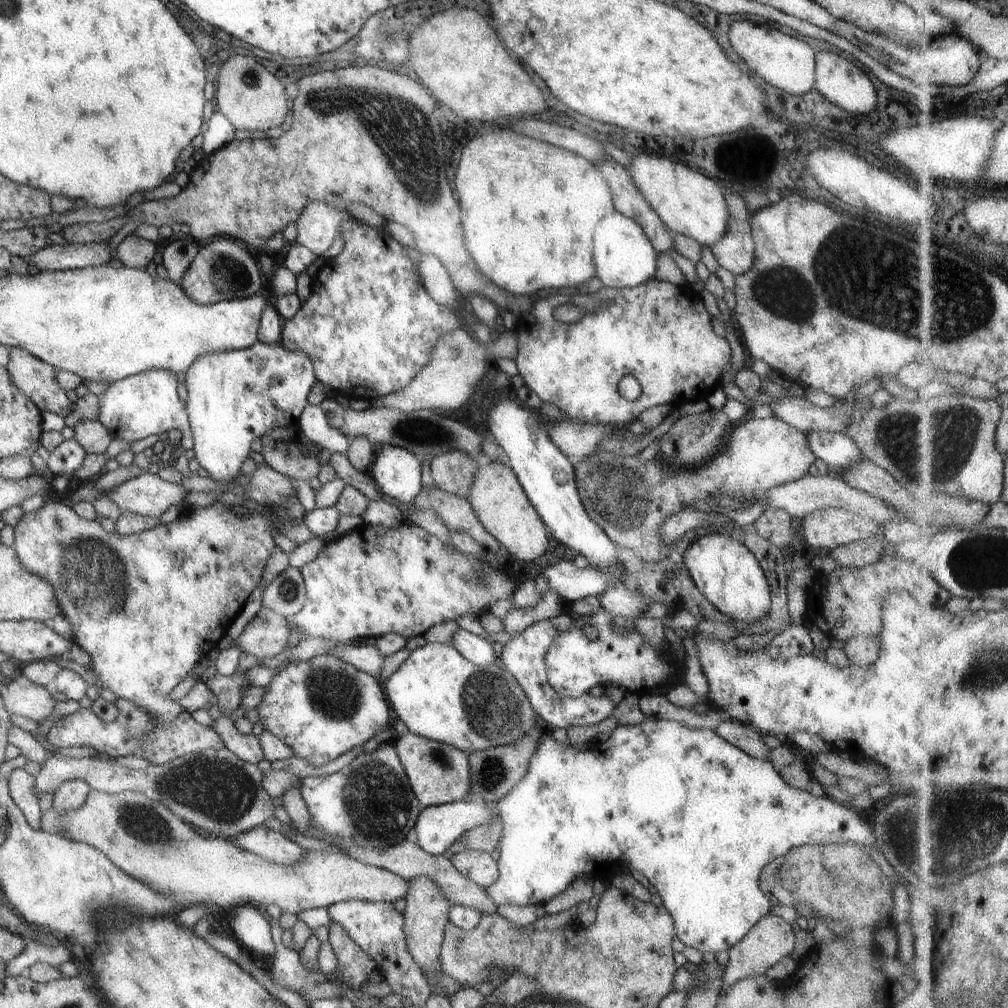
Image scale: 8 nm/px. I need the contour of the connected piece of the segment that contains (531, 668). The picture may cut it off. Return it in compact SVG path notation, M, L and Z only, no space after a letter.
M541 619L520 633L511 636L511 640L508 640L502 646L497 662L506 671L509 671L511 676L515 677L517 684L523 690L535 714L552 728L566 729L570 726L597 724L605 717L608 717L615 707L605 693L593 696L587 692L577 697L561 697L548 683L543 664L543 654L547 652L549 644L555 640L557 634L559 632L551 626L551 620Z

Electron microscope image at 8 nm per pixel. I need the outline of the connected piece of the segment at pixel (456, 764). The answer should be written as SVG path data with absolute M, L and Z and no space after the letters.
M409 732L395 739L393 748L407 775L411 792L417 797L420 809L468 798L471 790L468 752Z

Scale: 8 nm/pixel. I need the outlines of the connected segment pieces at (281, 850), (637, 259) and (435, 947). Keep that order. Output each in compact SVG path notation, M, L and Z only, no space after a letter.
M257 825L245 832L239 832L229 839L237 848L270 860L273 864L291 866L303 856L303 848L285 835L264 825Z
M615 210L595 225L591 246L592 263L595 264L593 277L602 287L631 288L647 282L654 277L657 255L639 224Z
M415 876L411 880L407 880L407 894L405 894L406 905L403 915L403 934L405 935L407 952L413 962L419 966L423 974L427 976L427 983L431 986L432 994L445 996L445 992L439 988L439 984L433 980L433 974L442 972L439 966L439 952L443 940L443 927L448 921L448 912L450 904L447 902L447 896L443 896L437 888L437 884L433 884L433 880L429 880L427 876Z

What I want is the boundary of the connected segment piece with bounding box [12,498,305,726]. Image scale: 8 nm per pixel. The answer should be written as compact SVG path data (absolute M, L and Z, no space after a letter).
M296 498L287 500L283 504L267 504L265 514L255 512L255 510L247 510L246 514L239 515L233 512L230 506L225 506L221 502L213 502L206 507L198 507L193 509L182 509L177 519L165 525L155 525L149 530L138 532L137 534L120 535L115 533L109 534L101 528L98 520L82 519L72 510L71 507L63 503L54 502L50 499L45 499L43 505L39 508L23 512L17 524L13 526L14 539L12 547L18 554L19 561L23 566L39 576L43 580L47 580L55 592L59 611L69 620L71 624L71 632L73 632L73 640L81 650L84 650L89 655L89 670L95 676L99 688L107 688L109 692L113 692L117 699L128 700L135 704L139 710L143 710L155 724L169 724L177 714L181 712L178 700L171 700L169 694L171 690L177 686L185 677L189 670L193 668L193 664L201 658L210 654L215 648L217 641L225 634L233 617L241 610L243 603L247 600L251 590L257 586L261 580L262 570L266 564L266 560L272 554L275 543L273 541L272 531L279 533L277 524L281 522L293 522L299 520L303 522L303 512L305 508L299 504Z

